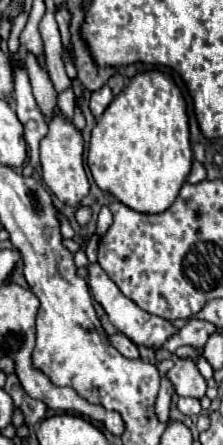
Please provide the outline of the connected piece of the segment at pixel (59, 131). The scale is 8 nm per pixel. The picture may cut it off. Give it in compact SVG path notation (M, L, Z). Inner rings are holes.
M55 106L53 118L47 122L49 132L41 140L41 170L43 170L43 182L49 186L49 190L65 204L79 206L79 202L89 194L89 180L83 166L83 136L73 126L73 122L67 122L59 108Z

